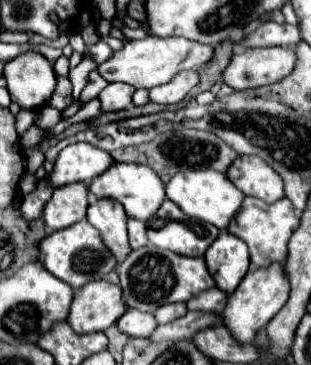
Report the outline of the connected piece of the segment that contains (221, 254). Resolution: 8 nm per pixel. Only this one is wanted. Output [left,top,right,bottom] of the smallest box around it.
[206,232,248,294]

